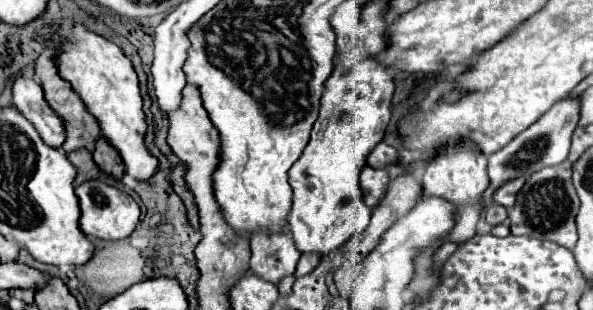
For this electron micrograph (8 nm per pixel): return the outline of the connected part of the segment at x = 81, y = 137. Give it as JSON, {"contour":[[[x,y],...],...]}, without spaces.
{"contour":[[[52,45],[52,47],[46,47],[42,51],[42,55],[36,59],[36,77],[40,79],[42,83],[42,89],[44,89],[44,95],[46,95],[46,101],[48,105],[58,113],[62,115],[64,119],[64,125],[66,125],[66,143],[64,143],[64,151],[74,151],[74,149],[80,149],[80,147],[86,147],[86,149],[92,149],[94,147],[94,141],[100,137],[100,123],[96,121],[96,117],[86,109],[86,105],[82,103],[80,95],[72,89],[72,85],[60,77],[58,73],[58,67],[56,67],[56,55],[60,53],[60,47]]]}

